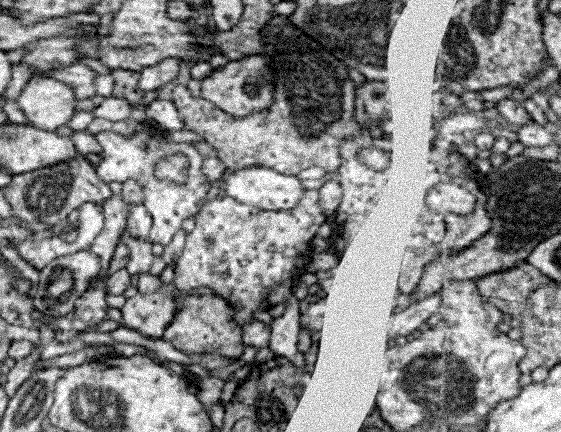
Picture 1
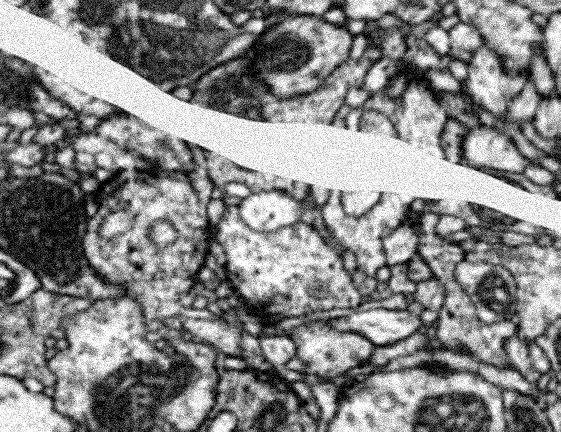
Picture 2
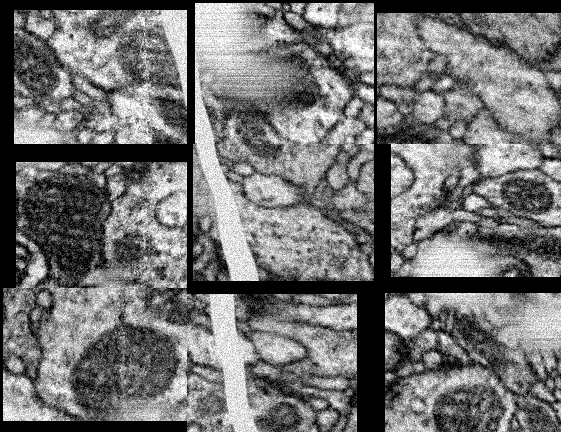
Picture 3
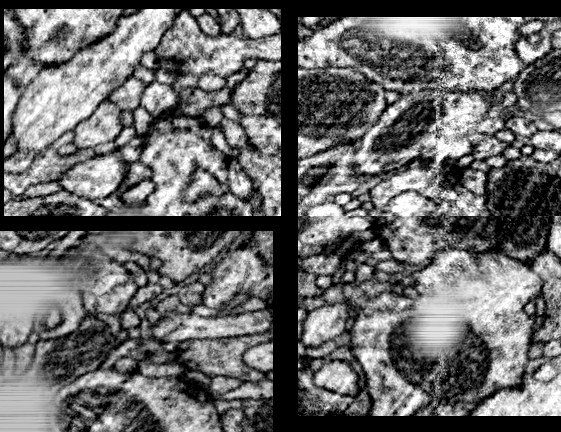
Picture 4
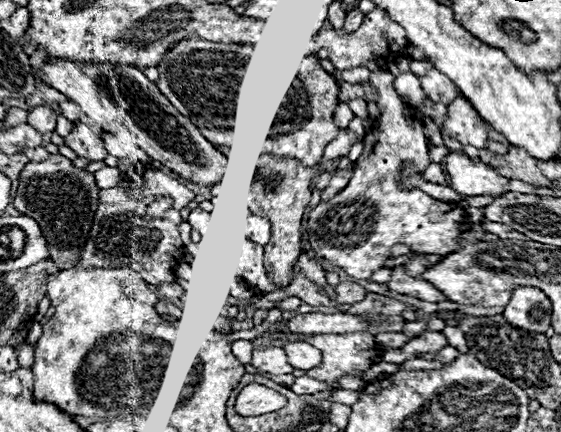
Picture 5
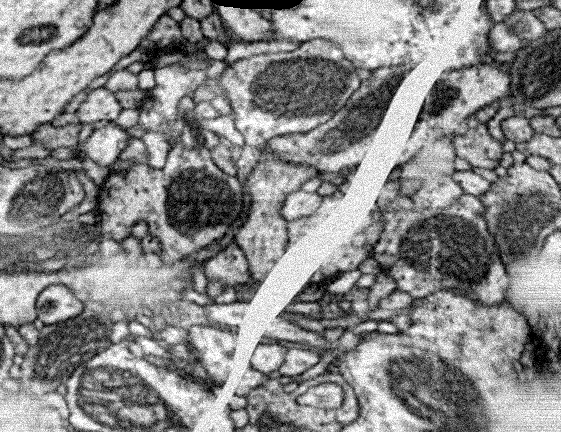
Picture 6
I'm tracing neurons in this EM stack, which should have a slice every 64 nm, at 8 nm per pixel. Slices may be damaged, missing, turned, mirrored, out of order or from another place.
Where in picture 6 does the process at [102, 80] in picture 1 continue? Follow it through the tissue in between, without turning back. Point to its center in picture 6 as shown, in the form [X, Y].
[146, 79]

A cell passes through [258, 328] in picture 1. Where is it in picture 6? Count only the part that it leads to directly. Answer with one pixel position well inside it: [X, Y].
[266, 358]

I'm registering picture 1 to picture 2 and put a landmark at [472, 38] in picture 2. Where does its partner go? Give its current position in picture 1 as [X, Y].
[76, 78]

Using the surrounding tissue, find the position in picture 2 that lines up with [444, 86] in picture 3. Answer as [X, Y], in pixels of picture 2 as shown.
[443, 22]

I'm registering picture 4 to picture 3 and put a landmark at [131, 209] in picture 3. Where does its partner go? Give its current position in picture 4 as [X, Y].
[462, 207]

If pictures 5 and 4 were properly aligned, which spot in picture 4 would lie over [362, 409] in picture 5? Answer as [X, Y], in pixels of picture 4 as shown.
[207, 415]

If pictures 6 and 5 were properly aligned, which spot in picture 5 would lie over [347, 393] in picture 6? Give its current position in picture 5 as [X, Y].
[234, 399]

